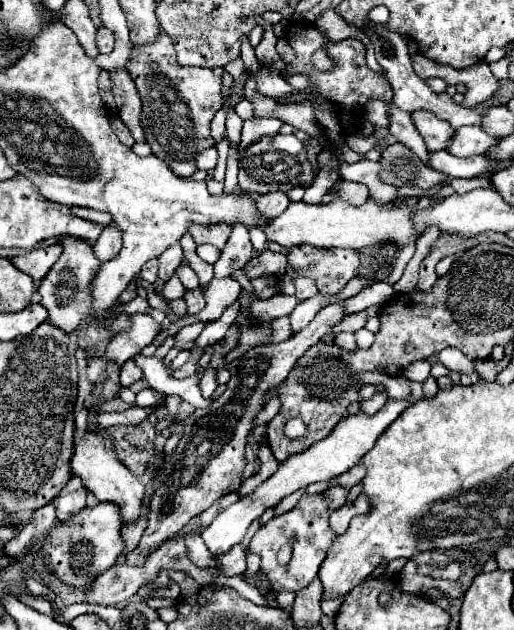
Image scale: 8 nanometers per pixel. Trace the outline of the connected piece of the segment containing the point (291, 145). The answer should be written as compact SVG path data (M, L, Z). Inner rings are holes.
M274 135L264 137L262 141L254 143L246 155L240 159L240 175L238 175L238 189L246 193L272 193L272 191L290 191L296 185L308 187L312 183L312 165L306 161L306 151L302 141L294 135Z

